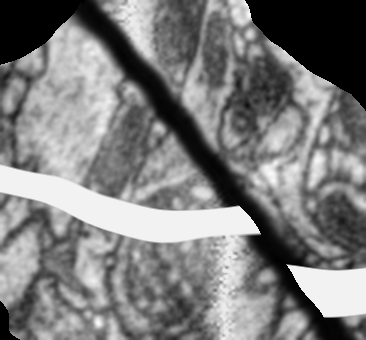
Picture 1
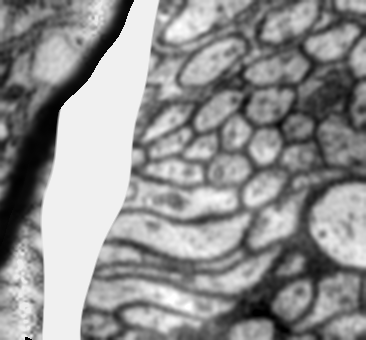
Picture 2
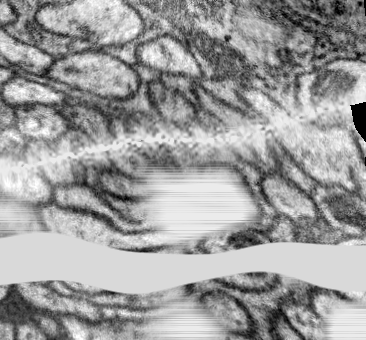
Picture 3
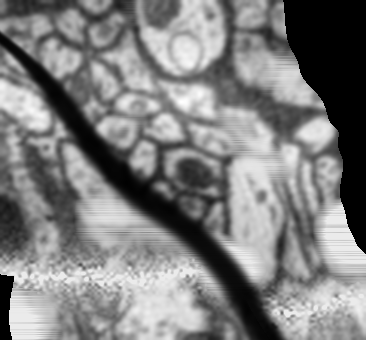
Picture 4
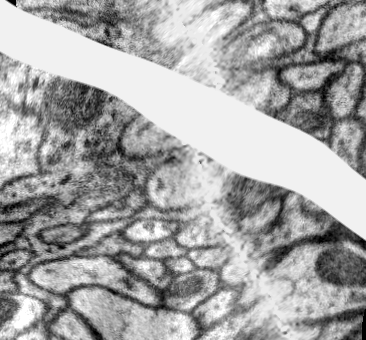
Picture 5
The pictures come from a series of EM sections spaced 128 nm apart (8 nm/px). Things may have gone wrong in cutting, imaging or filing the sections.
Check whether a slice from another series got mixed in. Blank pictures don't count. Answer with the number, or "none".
1

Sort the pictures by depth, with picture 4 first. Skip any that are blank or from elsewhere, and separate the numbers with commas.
4, 5, 2, 3

